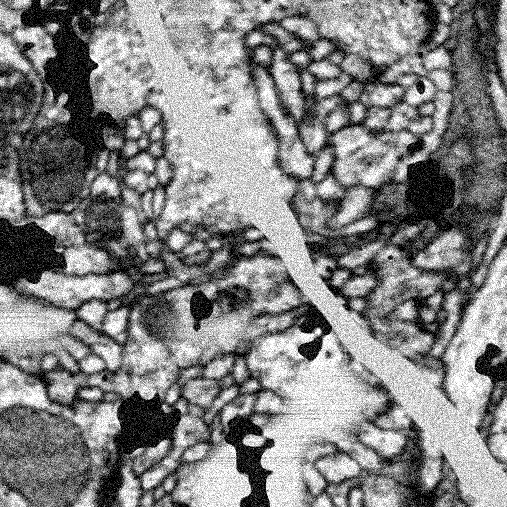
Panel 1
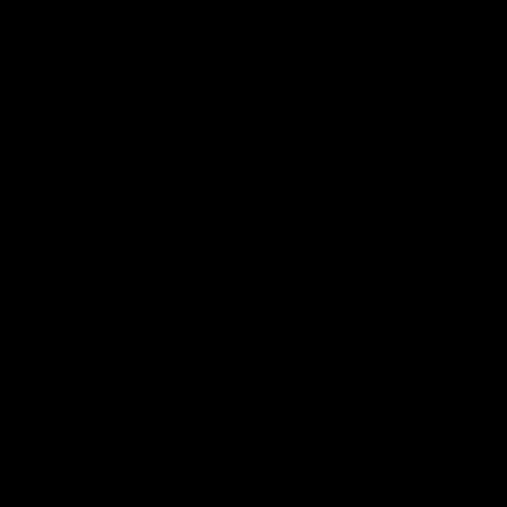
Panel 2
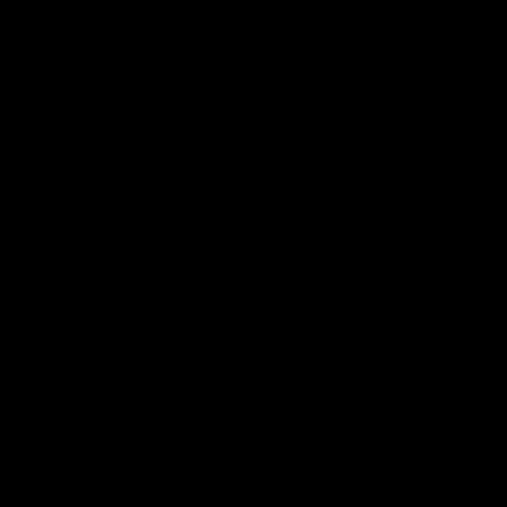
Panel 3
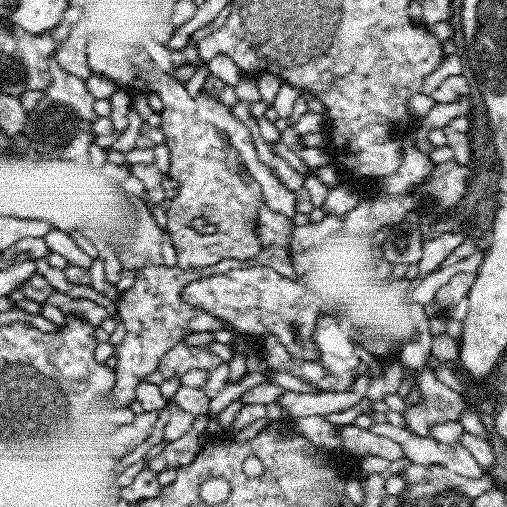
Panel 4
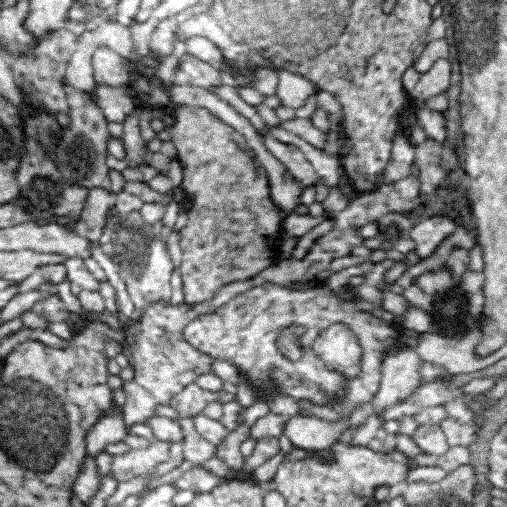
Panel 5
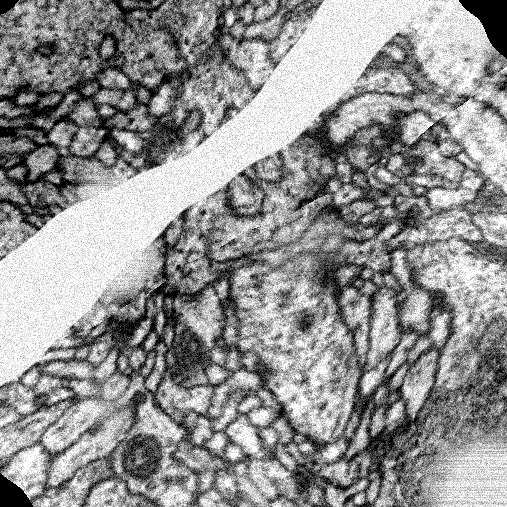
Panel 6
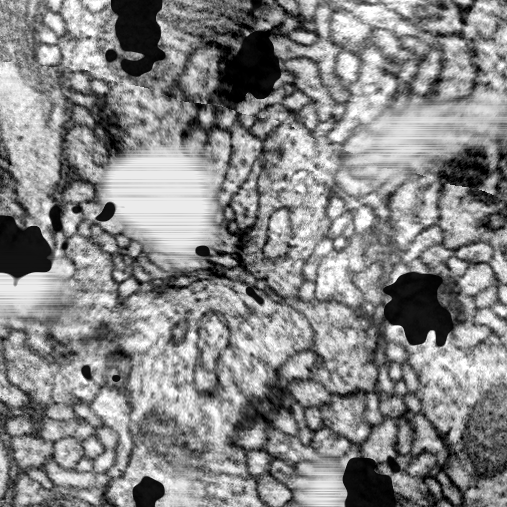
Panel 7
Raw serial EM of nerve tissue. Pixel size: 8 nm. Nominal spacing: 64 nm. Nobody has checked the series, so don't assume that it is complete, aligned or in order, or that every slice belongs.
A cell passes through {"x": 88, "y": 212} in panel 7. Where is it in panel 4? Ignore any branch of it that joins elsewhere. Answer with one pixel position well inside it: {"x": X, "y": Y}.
{"x": 434, "y": 252}

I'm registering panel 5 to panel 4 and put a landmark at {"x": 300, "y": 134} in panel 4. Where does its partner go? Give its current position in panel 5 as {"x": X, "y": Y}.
{"x": 311, "y": 125}

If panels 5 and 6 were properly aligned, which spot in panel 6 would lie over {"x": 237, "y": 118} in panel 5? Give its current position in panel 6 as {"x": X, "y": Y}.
{"x": 359, "y": 409}

